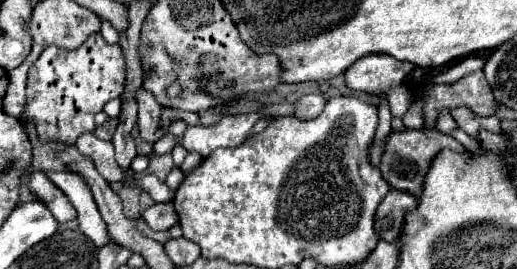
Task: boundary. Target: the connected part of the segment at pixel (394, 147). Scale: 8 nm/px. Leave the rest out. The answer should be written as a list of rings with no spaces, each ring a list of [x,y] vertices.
[[[411,128],[401,130],[401,134],[391,132],[385,138],[385,148],[383,148],[385,154],[381,156],[381,166],[379,166],[381,174],[389,182],[389,186],[403,190],[403,192],[409,192],[413,196],[419,196],[421,190],[423,190],[423,178],[425,178],[425,172],[431,166],[431,160],[435,158],[435,154],[439,150],[443,150],[447,146],[451,150],[463,150],[463,146],[453,136],[441,134],[439,130],[435,130],[433,134],[425,134],[423,130],[411,130]]]

